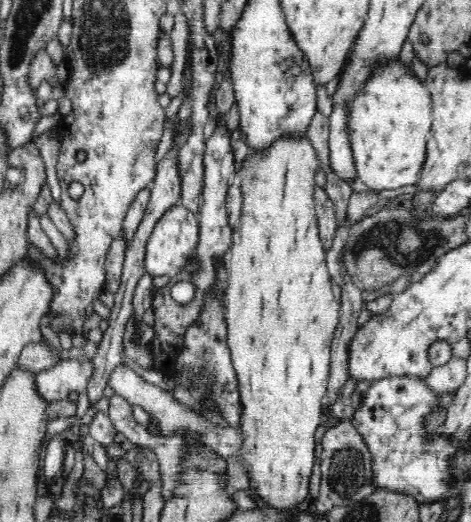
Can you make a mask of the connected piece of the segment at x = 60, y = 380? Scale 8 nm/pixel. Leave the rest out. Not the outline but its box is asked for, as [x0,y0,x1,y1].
[34,359,93,401]

